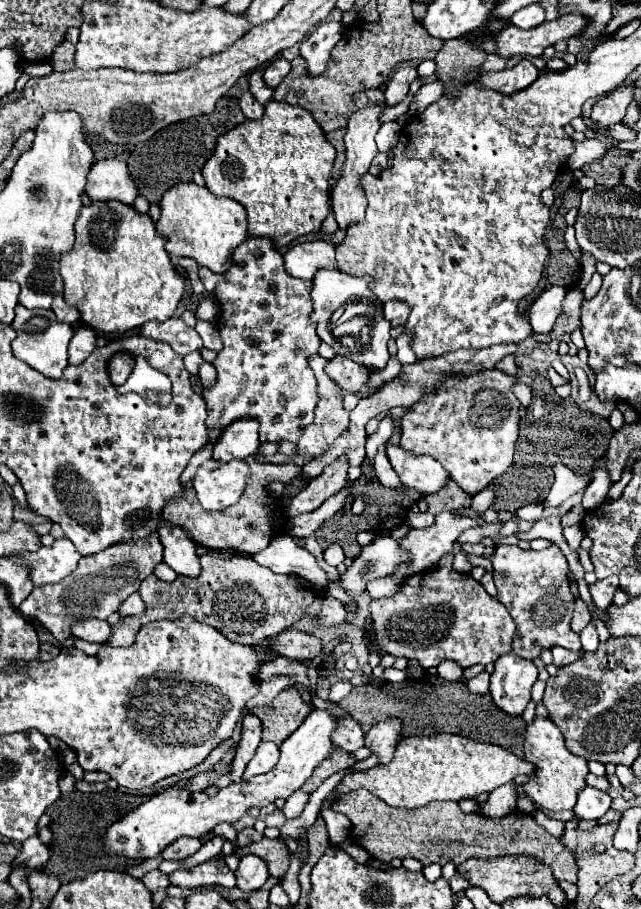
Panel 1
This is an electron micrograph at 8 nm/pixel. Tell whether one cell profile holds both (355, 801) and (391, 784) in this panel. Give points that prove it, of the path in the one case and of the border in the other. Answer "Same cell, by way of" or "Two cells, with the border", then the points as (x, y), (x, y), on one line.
Two cells, with the border (336, 798), (349, 792), (357, 791), (359, 788), (364, 788), (389, 806), (407, 810), (414, 810), (436, 801), (459, 803)

